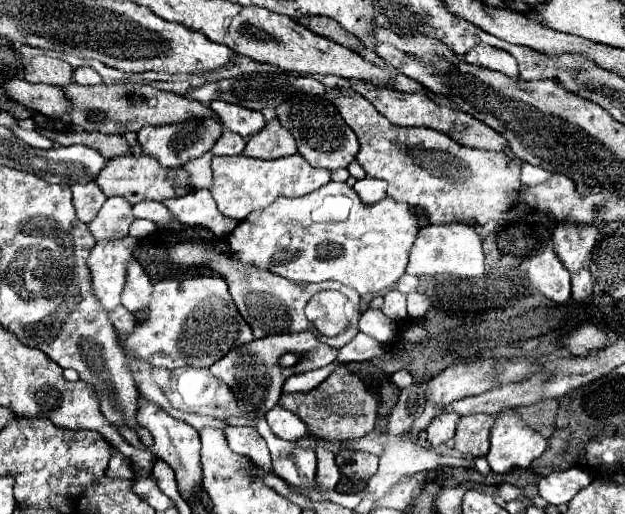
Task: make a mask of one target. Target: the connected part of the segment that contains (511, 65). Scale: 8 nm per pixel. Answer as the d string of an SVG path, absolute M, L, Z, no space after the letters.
M480 45L480 47L474 47L472 51L468 51L464 55L464 59L466 59L466 63L500 71L500 73L512 77L512 79L518 77L518 63L516 63L516 59L510 53L502 51L502 49Z

